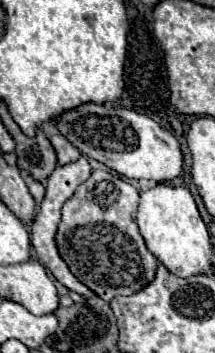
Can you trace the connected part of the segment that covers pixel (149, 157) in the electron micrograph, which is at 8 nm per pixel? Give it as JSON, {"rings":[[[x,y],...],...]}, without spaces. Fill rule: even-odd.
{"rings":[[[88,102],[64,112],[56,120],[56,126],[84,156],[106,164],[124,178],[164,182],[174,180],[184,172],[184,156],[178,138],[152,118],[134,110]]]}

